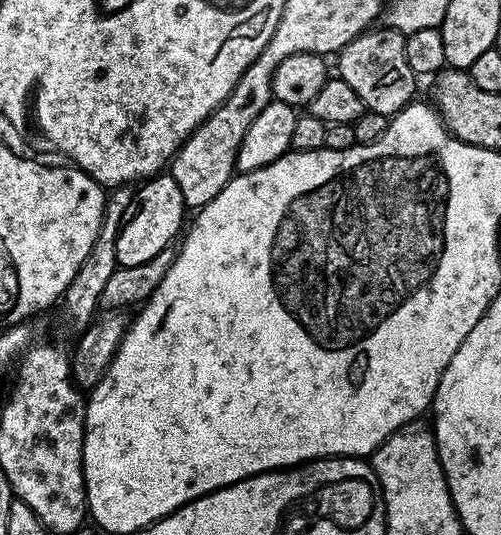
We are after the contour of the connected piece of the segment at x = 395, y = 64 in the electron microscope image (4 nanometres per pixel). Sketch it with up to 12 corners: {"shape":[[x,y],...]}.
{"shape":[[363,30],[336,74],[367,110],[393,116],[415,97],[406,35]]}

